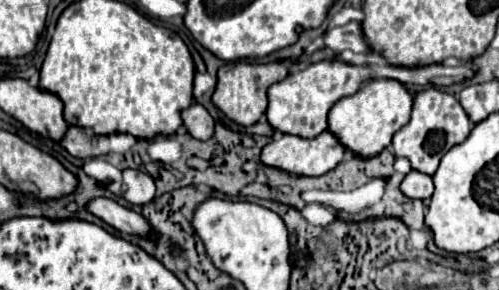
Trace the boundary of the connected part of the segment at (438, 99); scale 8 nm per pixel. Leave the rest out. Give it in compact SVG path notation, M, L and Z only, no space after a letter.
M427 88L415 96L411 120L409 124L405 124L401 130L395 132L391 146L395 156L407 158L411 162L413 170L433 176L443 154L449 152L453 146L461 144L471 134L471 128L473 124L455 96L435 88Z

